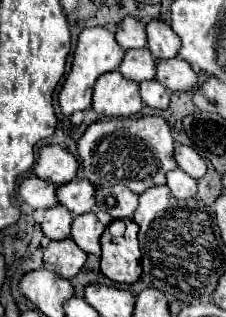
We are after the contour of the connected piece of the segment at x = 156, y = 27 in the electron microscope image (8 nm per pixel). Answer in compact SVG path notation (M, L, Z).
M150 21L148 23L148 49L152 51L156 61L172 59L178 55L180 49L180 37L166 25L164 21Z

